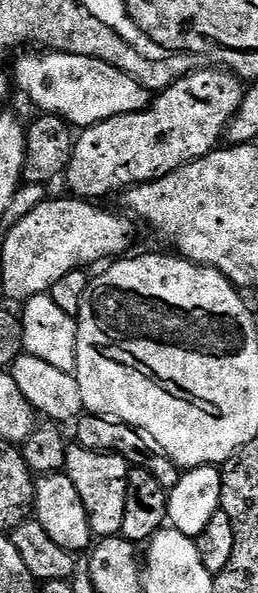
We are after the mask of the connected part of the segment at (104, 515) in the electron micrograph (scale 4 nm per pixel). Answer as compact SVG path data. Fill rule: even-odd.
M77 446L67 447L64 475L72 478L72 486L80 493L80 502L88 510L88 522L95 537L119 535L124 526L124 506L128 503L128 474L130 464L110 452L93 452Z

